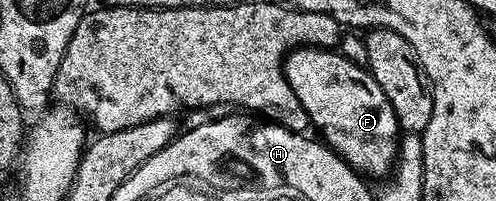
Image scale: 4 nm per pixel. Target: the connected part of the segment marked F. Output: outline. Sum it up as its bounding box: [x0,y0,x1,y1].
[285,46,399,180]

